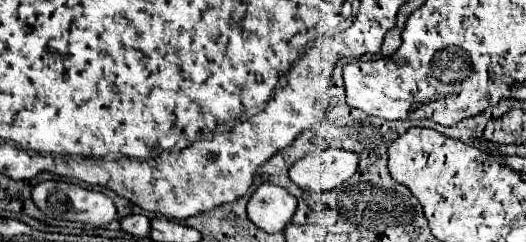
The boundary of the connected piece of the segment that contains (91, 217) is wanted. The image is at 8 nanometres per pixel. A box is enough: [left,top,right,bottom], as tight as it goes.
[33,180,117,226]

